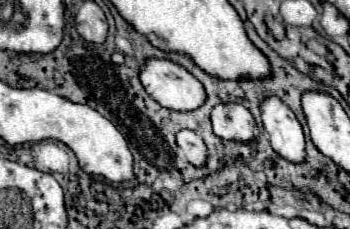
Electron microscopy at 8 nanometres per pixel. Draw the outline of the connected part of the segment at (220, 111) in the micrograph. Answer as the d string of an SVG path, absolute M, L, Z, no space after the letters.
M218 104L212 110L212 128L224 142L232 140L246 146L256 144L254 116L242 104Z

